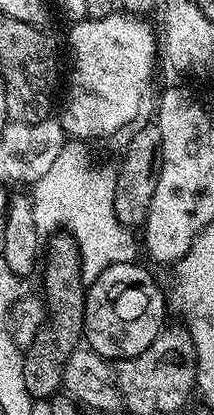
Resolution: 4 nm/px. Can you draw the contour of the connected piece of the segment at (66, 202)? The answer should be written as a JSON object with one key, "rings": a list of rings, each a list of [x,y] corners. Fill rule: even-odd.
{"rings":[[[71,140],[61,148],[57,161],[45,171],[41,180],[33,183],[29,190],[33,220],[40,235],[50,236],[66,232],[79,245],[79,263],[84,283],[90,284],[113,264],[136,261],[137,238],[130,229],[117,220],[113,212],[115,174],[91,166],[91,158],[82,141]]]}

